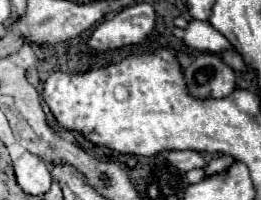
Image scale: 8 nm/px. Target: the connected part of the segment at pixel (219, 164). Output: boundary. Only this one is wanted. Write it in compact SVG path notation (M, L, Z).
M217 155L205 165L205 171L207 171L207 175L215 175L215 173L225 171L231 163L233 163L233 159L229 155Z

